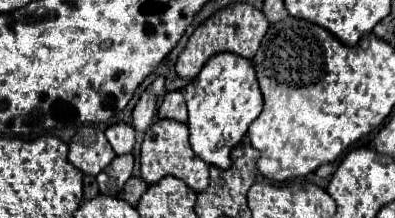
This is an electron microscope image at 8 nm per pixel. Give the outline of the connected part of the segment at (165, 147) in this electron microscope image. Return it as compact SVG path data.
M158 119L146 131L146 137L142 143L142 153L140 153L140 173L148 185L158 183L166 175L174 175L174 177L182 179L196 193L200 193L208 187L208 165L192 151L190 143L188 143L188 127L178 121Z

